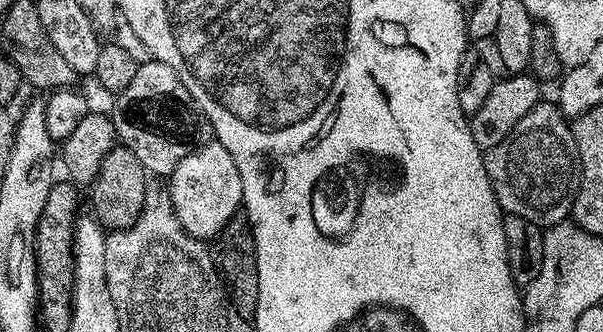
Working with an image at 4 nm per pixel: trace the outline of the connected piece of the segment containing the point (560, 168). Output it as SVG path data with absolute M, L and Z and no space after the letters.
M538 102L504 140L484 151L487 176L502 211L523 216L523 220L531 220L542 228L560 226L570 217L573 201L581 188L573 131L565 115L549 102Z

